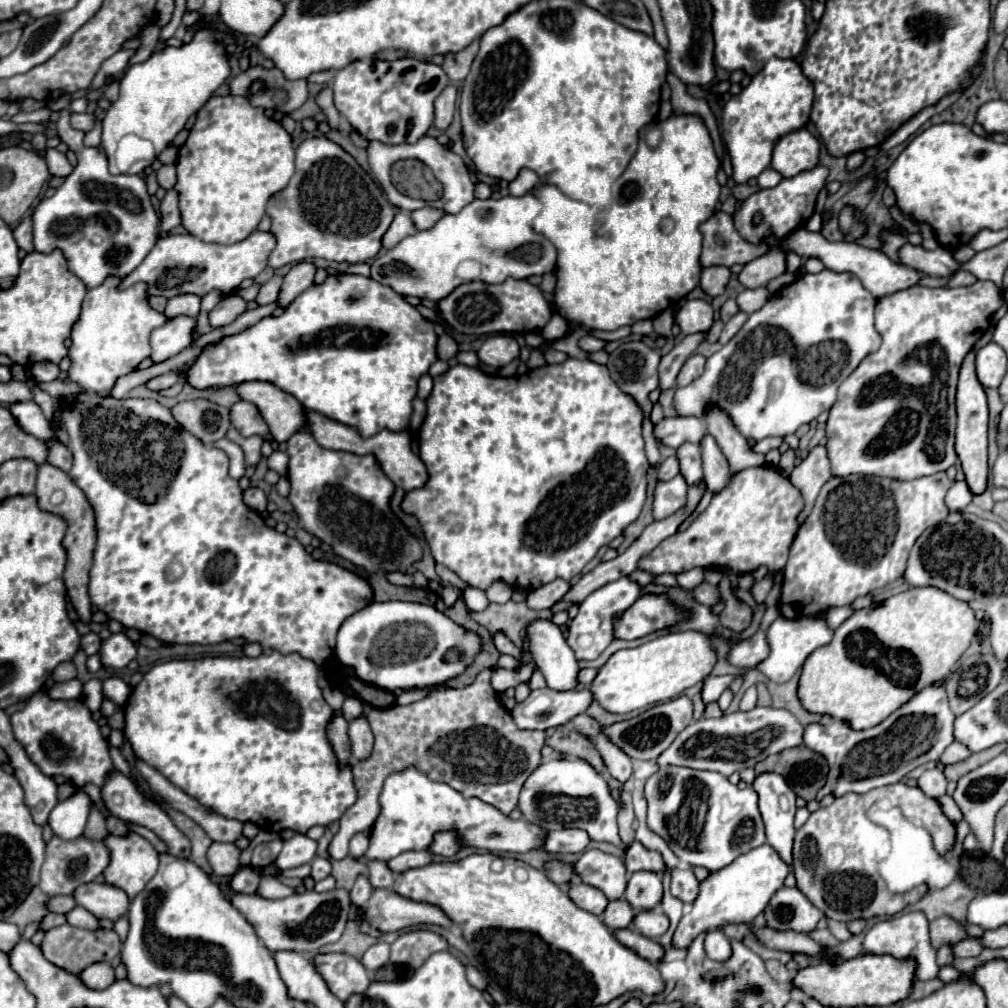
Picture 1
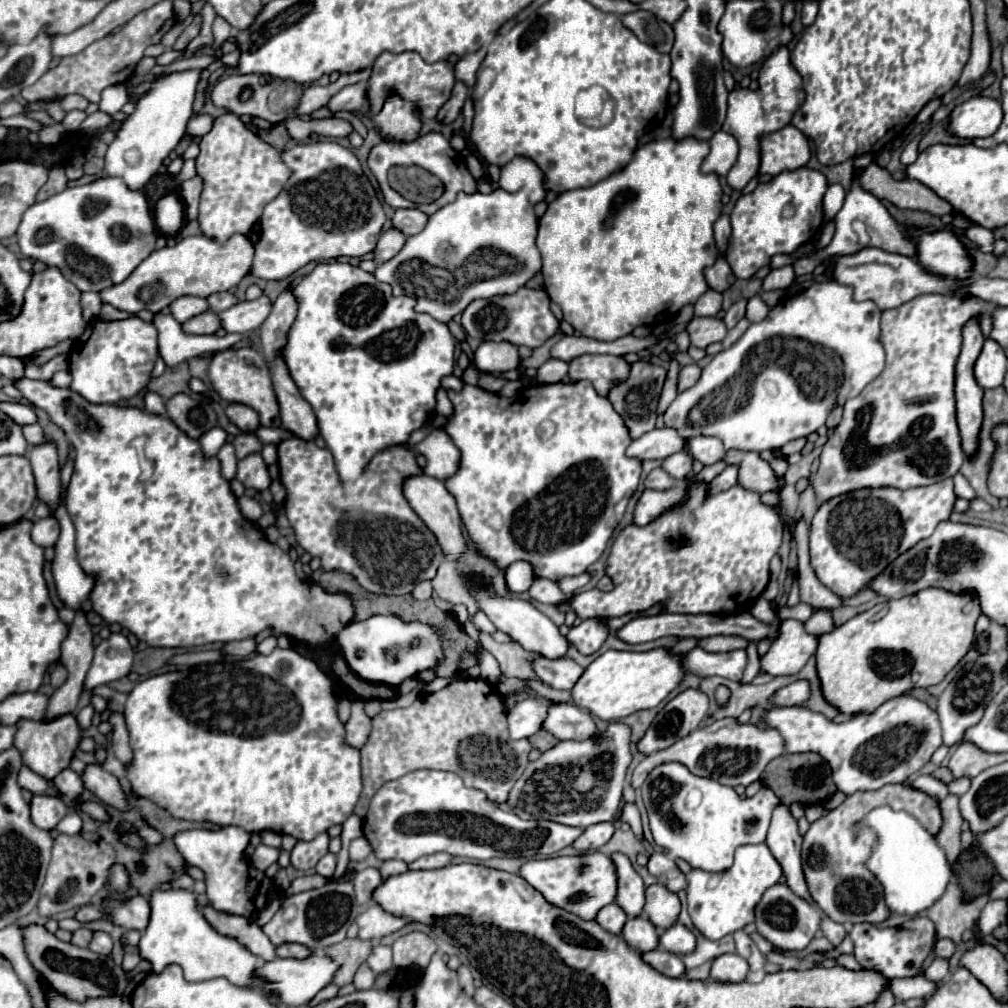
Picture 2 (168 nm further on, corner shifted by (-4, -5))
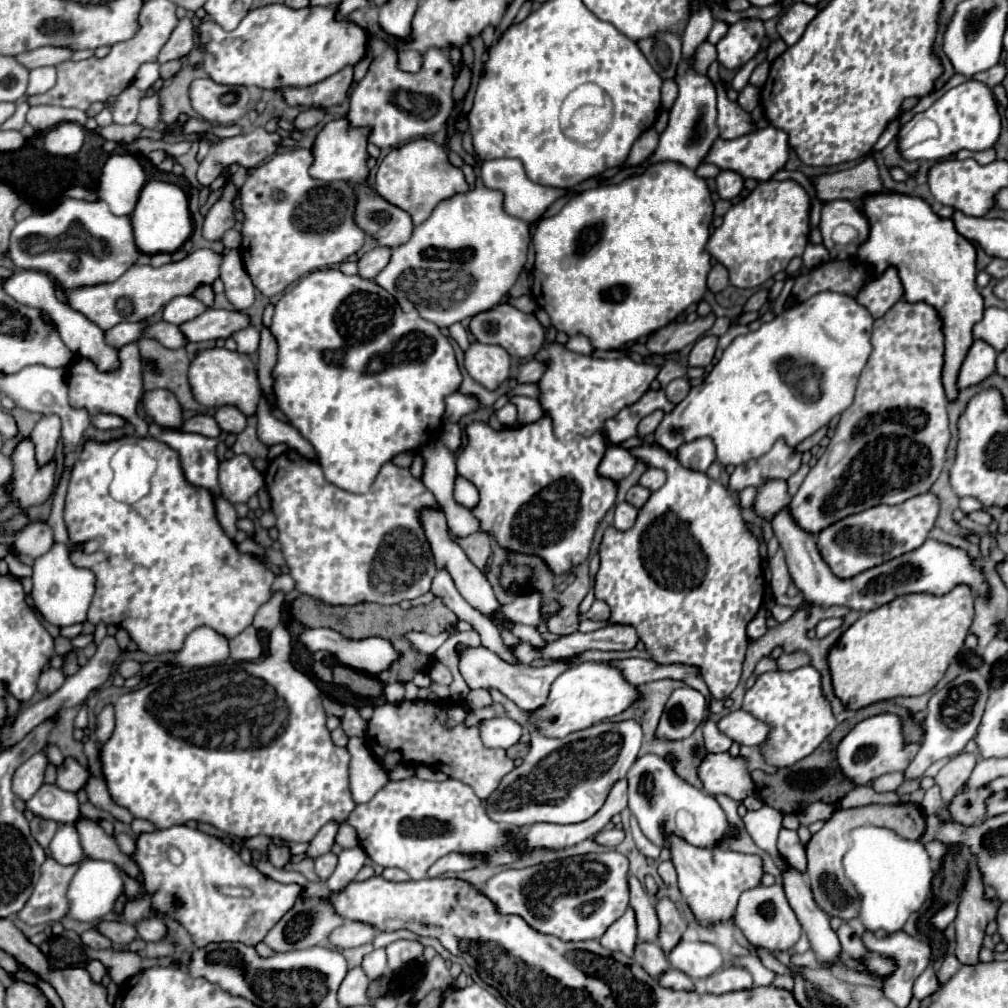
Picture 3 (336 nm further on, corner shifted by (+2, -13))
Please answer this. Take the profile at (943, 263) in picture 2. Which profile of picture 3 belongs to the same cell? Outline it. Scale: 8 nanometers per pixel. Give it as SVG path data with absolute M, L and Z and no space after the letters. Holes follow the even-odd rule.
M880 191L866 195L860 211L870 223L868 239L858 245L860 261L864 261L876 275L882 275L888 267L898 269L898 277L904 287L904 301L924 301L938 311L946 339L942 381L948 399L954 401L958 393L956 377L974 341L972 327L982 319L984 313L984 299L974 283L976 249L956 231L952 219L938 217L930 203L922 197L912 197L896 191Z

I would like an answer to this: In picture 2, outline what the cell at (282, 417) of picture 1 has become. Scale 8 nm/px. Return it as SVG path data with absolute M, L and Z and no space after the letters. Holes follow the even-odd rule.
M254 347L244 349L226 349L218 351L210 361L210 381L218 395L230 403L242 403L258 411L262 427L280 427L280 405L276 403L276 393L272 391L272 377L264 353Z

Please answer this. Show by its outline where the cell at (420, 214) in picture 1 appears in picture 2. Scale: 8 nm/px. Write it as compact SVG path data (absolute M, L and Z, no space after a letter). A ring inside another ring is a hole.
M398 209L394 213L394 227L398 227L404 235L420 233L424 223L428 223L428 215L424 215L420 209Z

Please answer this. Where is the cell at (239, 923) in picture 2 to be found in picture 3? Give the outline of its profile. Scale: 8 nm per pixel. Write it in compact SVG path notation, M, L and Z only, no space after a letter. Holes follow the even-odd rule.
M80 817L80 819L74 823L74 827L78 829L80 845L82 845L86 857L112 861L112 863L118 865L122 871L126 871L130 877L140 879L140 871L138 871L136 863L118 849L116 839L114 839L112 835L108 835L96 821L92 821L92 819L88 819L88 817Z

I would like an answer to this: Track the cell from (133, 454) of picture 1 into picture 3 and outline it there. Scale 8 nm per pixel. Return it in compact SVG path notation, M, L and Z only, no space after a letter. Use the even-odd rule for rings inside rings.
M152 437L138 439L138 443L142 443L142 447L146 447L146 451L154 455L154 459L158 459L158 471L154 471L150 495L134 505L110 499L110 455L114 455L116 447L120 447L122 443L126 443L126 439L110 443L88 441L78 461L74 463L66 493L64 523L70 531L70 539L74 543L84 543L90 539L102 541L102 547L90 555L80 551L74 551L70 555L76 567L90 569L96 575L96 593L88 609L88 621L94 625L102 621L106 625L126 629L140 651L148 655L178 651L186 635L202 625L208 625L232 639L248 625L252 625L258 607L270 599L274 573L254 557L238 553L236 545L224 535L222 527L216 521L214 499L210 491L206 491L204 487L194 487L184 479L178 453L162 441L156 441Z

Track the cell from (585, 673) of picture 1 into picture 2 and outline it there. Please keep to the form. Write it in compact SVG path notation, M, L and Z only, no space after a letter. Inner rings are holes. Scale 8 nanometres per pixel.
M538 657L534 661L534 671L536 671L538 679L548 683L550 687L570 691L576 685L576 679L580 679L580 675L584 673L584 667L580 667L578 663L574 663L568 657L562 657L562 659Z

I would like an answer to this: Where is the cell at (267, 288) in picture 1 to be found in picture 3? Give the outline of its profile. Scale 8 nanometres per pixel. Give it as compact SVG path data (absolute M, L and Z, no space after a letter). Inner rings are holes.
M206 309L200 317L190 319L180 325L182 335L190 343L198 341L210 341L210 339L220 339L220 337L230 337L234 331L248 327L250 321L244 313L240 311L224 311L224 309Z

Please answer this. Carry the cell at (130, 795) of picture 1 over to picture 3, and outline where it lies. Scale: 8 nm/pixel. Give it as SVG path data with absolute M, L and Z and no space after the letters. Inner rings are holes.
M66 757L62 765L56 767L56 785L64 791L72 791L76 793L80 787L86 785L88 781L88 769L82 767L76 759Z

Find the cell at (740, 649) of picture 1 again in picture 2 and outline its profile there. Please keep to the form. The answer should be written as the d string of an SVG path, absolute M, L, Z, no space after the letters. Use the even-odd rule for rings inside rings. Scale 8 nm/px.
M700 647L692 649L684 657L684 669L688 673L700 675L700 677L710 677L710 675L720 675L732 681L740 681L742 673L746 669L748 655L744 649L728 651L728 653L708 653Z

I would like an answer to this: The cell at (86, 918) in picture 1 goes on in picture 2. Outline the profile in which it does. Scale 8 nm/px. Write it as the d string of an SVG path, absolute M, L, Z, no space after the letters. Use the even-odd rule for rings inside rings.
M94 931L92 943L90 943L90 951L100 953L100 955L108 955L112 951L112 945L114 945L114 941L112 941L112 937L108 933Z

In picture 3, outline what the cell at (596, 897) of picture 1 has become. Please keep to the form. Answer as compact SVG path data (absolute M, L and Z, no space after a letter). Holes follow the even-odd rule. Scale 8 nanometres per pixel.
M628 909L624 917L620 917L614 925L608 927L604 937L600 939L602 947L610 951L620 951L624 955L634 955L634 947L638 945L638 929L634 909Z

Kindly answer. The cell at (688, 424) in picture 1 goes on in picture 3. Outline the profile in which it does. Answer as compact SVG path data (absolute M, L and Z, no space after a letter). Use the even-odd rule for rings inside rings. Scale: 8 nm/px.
M610 447L606 449L606 455L602 457L602 463L598 465L598 475L604 479L610 479L614 483L620 483L624 477L630 475L634 469L636 459L630 455L628 449L622 447Z

